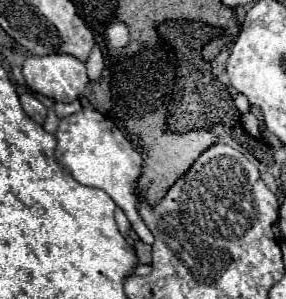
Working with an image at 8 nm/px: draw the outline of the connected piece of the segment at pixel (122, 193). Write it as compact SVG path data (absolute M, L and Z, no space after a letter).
M83 109L81 113L75 113L75 115L61 119L61 123L55 131L55 139L57 139L57 147L55 147L57 161L61 161L61 165L65 169L69 169L69 173L81 185L103 189L125 211L127 219L131 221L131 227L139 235L139 239L151 245L153 235L147 229L147 225L143 223L143 219L139 217L139 213L135 209L135 195L133 195L133 185L137 183L137 177L141 173L143 157L123 137L119 127L111 119L101 115L99 111Z

